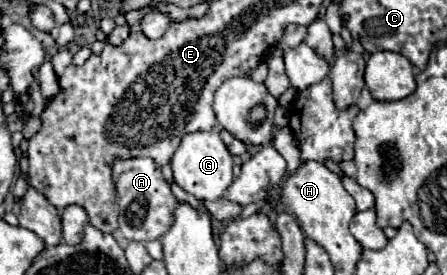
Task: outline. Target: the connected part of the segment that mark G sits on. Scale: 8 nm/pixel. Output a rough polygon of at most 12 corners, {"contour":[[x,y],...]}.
{"contour":[[218,129],[186,133],[174,181],[200,201],[232,183],[232,155]]}

